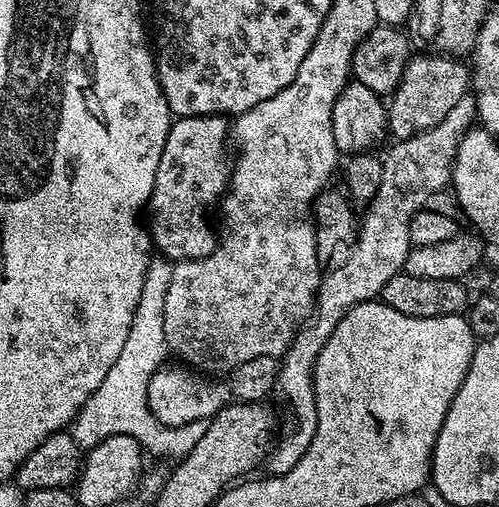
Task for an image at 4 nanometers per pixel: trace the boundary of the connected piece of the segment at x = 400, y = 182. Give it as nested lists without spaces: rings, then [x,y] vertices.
[[[474,96],[462,97],[457,99],[457,103],[453,103],[449,115],[445,115],[445,119],[441,119],[441,123],[437,123],[437,127],[429,127],[429,131],[421,131],[421,135],[413,135],[404,141],[395,141],[392,144],[392,149],[385,153],[383,170],[381,171],[381,187],[377,190],[377,195],[370,205],[366,206],[364,213],[367,214],[364,217],[362,214],[359,238],[355,240],[351,254],[338,267],[322,274],[319,293],[315,296],[313,319],[308,320],[303,328],[296,333],[293,343],[279,361],[277,397],[280,397],[287,404],[291,418],[284,425],[282,422],[281,432],[278,434],[265,462],[268,474],[288,473],[302,459],[305,451],[309,451],[309,443],[313,443],[313,435],[317,431],[317,399],[313,387],[313,375],[315,374],[317,355],[321,355],[321,347],[325,347],[329,335],[333,335],[337,323],[341,323],[341,319],[346,313],[353,311],[353,307],[357,307],[361,303],[376,300],[382,294],[385,283],[389,283],[389,279],[393,279],[393,275],[403,272],[405,259],[413,248],[409,239],[409,223],[413,219],[413,215],[417,215],[420,209],[426,206],[429,195],[433,195],[433,191],[441,191],[452,184],[455,156],[459,150],[459,144],[465,134],[471,132],[476,121]]]

